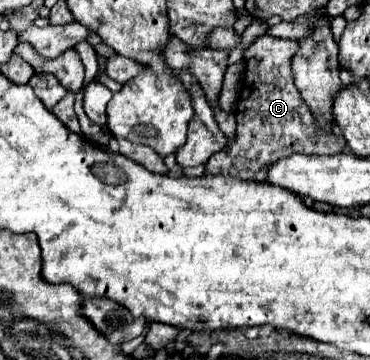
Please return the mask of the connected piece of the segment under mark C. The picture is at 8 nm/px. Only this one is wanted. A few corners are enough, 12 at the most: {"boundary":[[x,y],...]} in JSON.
{"boundary":[[296,40],[244,48],[250,100],[206,174],[266,180],[290,154],[340,154],[290,70]]}

